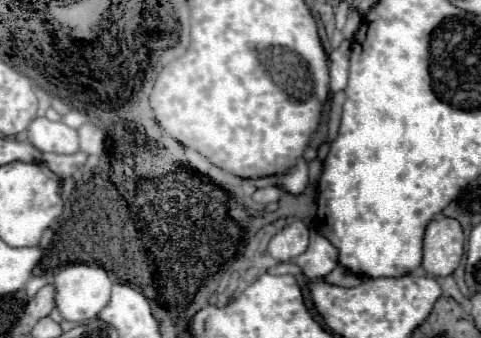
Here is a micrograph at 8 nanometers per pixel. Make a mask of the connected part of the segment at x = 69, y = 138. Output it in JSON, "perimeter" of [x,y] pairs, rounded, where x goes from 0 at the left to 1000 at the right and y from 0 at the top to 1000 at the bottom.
{"perimeter":[[[77,346],[60,370],[60,417],[89,453],[160,453],[164,411],[160,388],[127,358],[102,358]]]}

